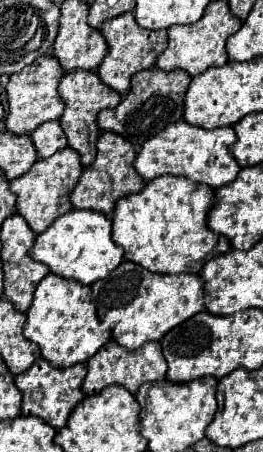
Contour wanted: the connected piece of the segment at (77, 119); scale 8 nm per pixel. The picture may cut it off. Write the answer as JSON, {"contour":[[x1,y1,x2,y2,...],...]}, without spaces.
{"contour":[[83,70,65,74,59,82,57,92,59,92,61,100,65,102,65,110,59,118,59,124,67,136,67,144,69,144,69,148,73,148,79,154,81,164,89,166,95,160,95,142,97,142,97,136,101,134,101,130,97,126,97,114,103,108,115,108,121,102,121,94,115,92,113,88,105,86,95,72,83,72]]}

